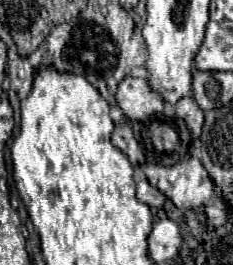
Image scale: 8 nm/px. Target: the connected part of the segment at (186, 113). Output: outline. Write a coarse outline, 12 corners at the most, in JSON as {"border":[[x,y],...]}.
{"border":[[193,97],[175,105],[177,117],[187,123],[193,139],[203,129],[203,111]]}

